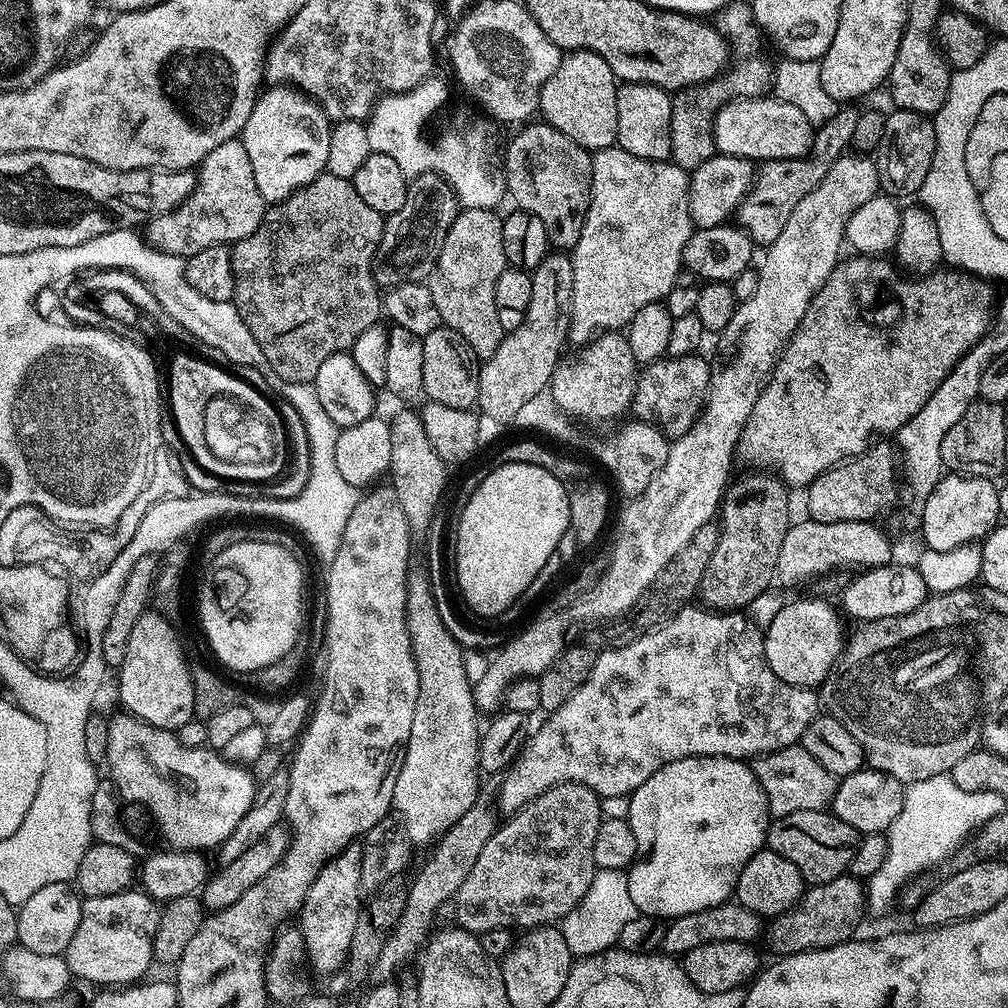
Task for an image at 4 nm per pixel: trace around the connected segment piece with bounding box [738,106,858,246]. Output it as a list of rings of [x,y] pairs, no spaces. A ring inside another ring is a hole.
[[[852,106],[837,107],[835,114],[827,122],[815,129],[812,146],[805,155],[785,160],[765,160],[755,173],[752,187],[740,201],[738,224],[751,237],[753,245],[767,246],[782,234],[782,226],[786,226],[786,218],[794,214],[794,206],[826,178],[826,170],[834,166],[839,156],[849,151],[854,138],[854,125],[858,123],[857,109]]]

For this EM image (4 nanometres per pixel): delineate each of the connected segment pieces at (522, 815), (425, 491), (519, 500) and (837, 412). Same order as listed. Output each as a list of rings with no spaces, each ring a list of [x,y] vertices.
[[[556,784],[550,790],[543,792],[538,798],[534,798],[531,802],[525,804],[517,812],[511,813],[496,829],[495,834],[490,838],[490,842],[486,842],[486,846],[482,846],[482,854],[478,854],[470,874],[466,874],[466,882],[462,882],[462,886],[456,891],[454,897],[454,905],[456,904],[455,923],[466,932],[483,934],[495,928],[535,930],[541,926],[555,925],[563,920],[566,914],[570,914],[570,910],[574,910],[574,906],[578,906],[578,902],[582,902],[586,890],[590,890],[590,882],[594,882],[598,871],[594,862],[594,838],[598,838],[598,826],[602,819],[600,801],[601,797],[597,796],[596,792],[585,784]]]
[[[400,412],[389,423],[390,430],[390,486],[400,499],[402,510],[413,529],[428,530],[433,527],[432,519],[436,516],[436,507],[440,504],[440,495],[444,492],[444,483],[448,476],[442,458],[430,446],[430,438],[422,426],[419,415],[413,412]]]
[[[501,464],[494,468],[473,490],[456,524],[456,584],[463,603],[481,618],[500,618],[507,608],[517,603],[519,596],[538,577],[550,554],[554,554],[562,534],[570,529],[571,518],[566,490],[546,469],[524,464]]]
[[[859,254],[853,255],[851,258],[853,260],[841,259],[830,274],[830,278],[826,278],[826,282],[818,290],[818,294],[814,294],[798,330],[792,335],[792,341],[784,347],[784,352],[780,355],[774,370],[769,374],[768,380],[764,384],[758,402],[754,402],[754,410],[750,410],[750,418],[740,436],[742,452],[748,456],[757,456],[758,459],[765,460],[768,464],[777,464],[780,467],[778,469],[779,475],[789,485],[807,486],[828,468],[835,468],[837,464],[842,464],[845,460],[860,455],[873,439],[872,432],[880,432],[876,434],[899,433],[903,424],[910,418],[914,418],[914,414],[918,414],[918,410],[922,410],[922,406],[926,406],[926,398],[930,398],[930,394],[934,394],[934,390],[940,385],[942,378],[965,352],[968,352],[973,345],[980,341],[981,336],[985,335],[990,326],[988,307],[991,304],[993,307],[994,296],[992,300],[993,285],[987,279],[977,278],[959,270],[937,270],[919,278],[895,280],[896,274],[892,270],[893,265],[891,263],[888,265],[884,261],[887,259]]]

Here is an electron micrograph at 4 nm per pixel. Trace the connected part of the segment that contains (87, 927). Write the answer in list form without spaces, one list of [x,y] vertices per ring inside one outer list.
[[[129,890],[109,896],[89,896],[83,901],[83,916],[78,924],[66,959],[73,977],[89,980],[96,986],[135,984],[148,967],[153,967],[152,943],[158,930],[160,908],[143,890]]]

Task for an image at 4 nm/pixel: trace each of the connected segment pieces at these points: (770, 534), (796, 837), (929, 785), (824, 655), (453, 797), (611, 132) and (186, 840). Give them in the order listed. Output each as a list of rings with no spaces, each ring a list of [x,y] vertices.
[[[748,472],[729,483],[718,509],[718,546],[714,546],[714,558],[710,558],[710,566],[706,566],[698,593],[705,605],[714,610],[744,610],[747,604],[754,603],[767,590],[768,583],[773,583],[782,538],[786,538],[786,530],[790,527],[787,490],[785,481],[779,475],[771,476],[768,472]]]
[[[798,810],[794,814],[775,817],[768,825],[767,851],[782,854],[786,862],[794,862],[809,885],[830,882],[845,875],[860,844],[861,833],[842,822],[831,810]]]
[[[945,774],[919,780],[907,785],[904,790],[904,801],[902,802],[902,814],[894,818],[894,822],[886,833],[888,838],[888,853],[886,862],[882,862],[882,867],[878,869],[878,874],[874,874],[866,881],[866,908],[869,913],[880,916],[883,912],[888,912],[892,908],[892,903],[900,896],[900,891],[911,882],[915,876],[920,876],[924,868],[932,868],[935,864],[943,862],[947,856],[955,857],[961,851],[964,839],[968,835],[990,823],[1001,812],[1005,811],[1006,801],[997,792],[971,792],[962,790],[954,786],[951,775]]]
[[[792,600],[773,614],[768,628],[766,624],[763,629],[764,657],[780,681],[810,689],[824,683],[846,639],[837,612],[824,600]]]
[[[427,579],[409,583],[406,596],[406,626],[412,643],[414,662],[418,670],[418,702],[414,706],[414,722],[410,722],[410,742],[404,751],[402,770],[398,770],[398,782],[394,782],[395,811],[402,817],[402,823],[408,830],[408,838],[413,845],[420,846],[450,830],[470,806],[474,806],[476,793],[480,790],[482,773],[480,770],[480,734],[476,728],[478,709],[473,696],[474,685],[466,678],[464,665],[465,649],[446,630],[442,622],[442,614],[438,614],[438,606],[434,602],[432,585]]]
[[[570,52],[560,57],[558,70],[542,86],[539,115],[578,146],[595,154],[616,144],[618,134],[618,81],[606,62],[593,52]]]
[[[131,714],[119,715],[113,715],[108,721],[110,746],[106,768],[107,771],[112,771],[110,779],[115,784],[121,801],[141,804],[160,827],[169,849],[201,854],[207,853],[207,848],[219,849],[221,842],[234,834],[238,822],[246,818],[246,812],[256,798],[258,784],[251,771],[243,763],[228,760],[219,751],[207,746],[186,746],[175,731],[155,728]]]

